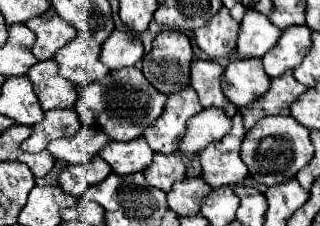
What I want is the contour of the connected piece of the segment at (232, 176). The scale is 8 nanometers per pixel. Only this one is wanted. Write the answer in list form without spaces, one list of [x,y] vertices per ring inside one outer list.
[[[242,115],[232,117],[230,131],[218,141],[210,143],[200,153],[202,163],[202,179],[212,187],[224,187],[224,185],[238,185],[246,175],[246,165],[240,159],[240,143],[244,139],[244,127],[242,127]]]

